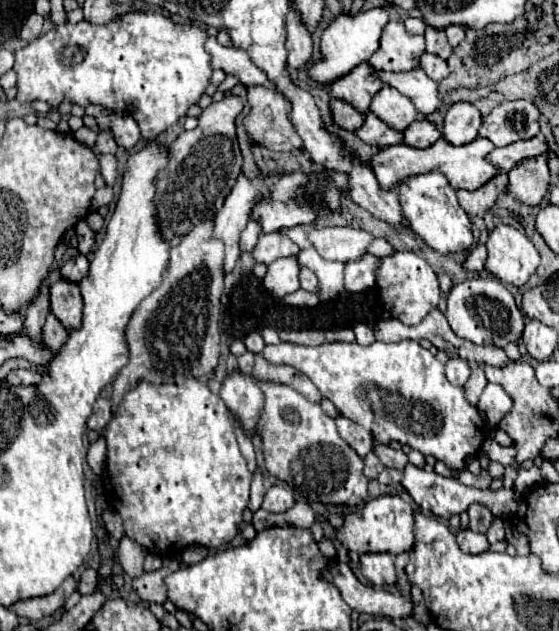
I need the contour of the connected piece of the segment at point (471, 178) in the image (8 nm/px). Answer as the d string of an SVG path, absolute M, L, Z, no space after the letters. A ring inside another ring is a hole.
M439 138L433 146L419 150L419 148L411 148L407 144L397 144L397 146L385 146L381 148L375 156L369 158L369 168L373 170L373 174L377 176L377 182L381 184L383 190L393 190L399 186L399 182L403 182L409 176L417 176L417 174L427 174L431 170L439 170L449 184L457 190L457 188L465 188L465 190L477 190L479 186L483 186L487 180L491 180L497 174L497 168L487 162L487 154L493 150L495 146L485 140L485 138L477 138L471 144L463 144L463 146L453 146L449 142L445 142L443 138Z

